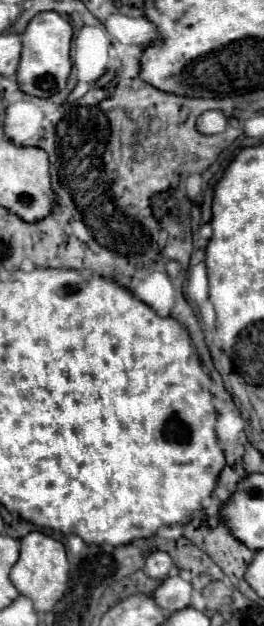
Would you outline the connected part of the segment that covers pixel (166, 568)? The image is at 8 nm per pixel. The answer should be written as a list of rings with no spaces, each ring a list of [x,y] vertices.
[[[154,551],[154,553],[150,553],[150,555],[146,557],[144,573],[146,573],[148,577],[154,577],[154,579],[164,579],[164,577],[168,577],[168,573],[170,573],[172,567],[174,567],[174,563],[172,563],[172,559],[170,559],[168,553],[164,553],[164,551]]]

